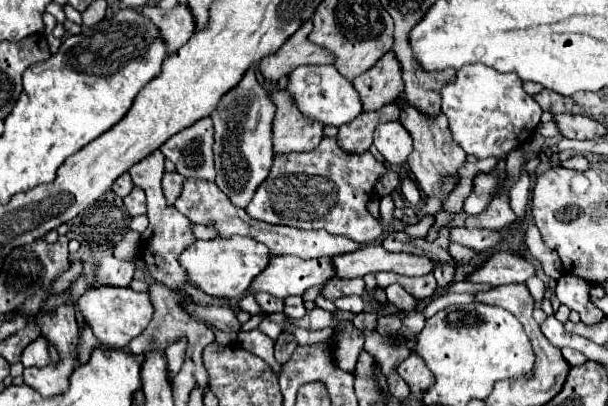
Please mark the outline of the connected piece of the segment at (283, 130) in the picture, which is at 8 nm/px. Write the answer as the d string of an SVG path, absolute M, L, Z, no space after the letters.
M275 89L271 99L277 105L273 121L273 151L313 151L323 139L323 123L305 117L287 89Z

